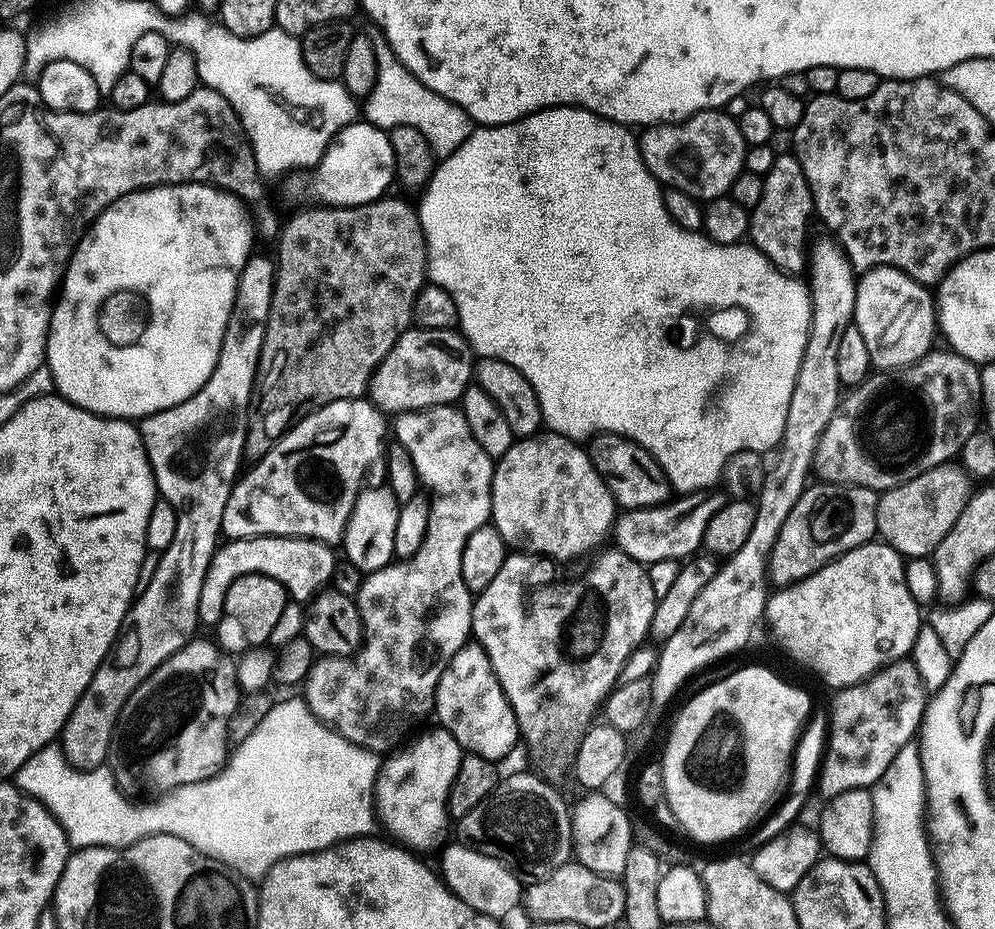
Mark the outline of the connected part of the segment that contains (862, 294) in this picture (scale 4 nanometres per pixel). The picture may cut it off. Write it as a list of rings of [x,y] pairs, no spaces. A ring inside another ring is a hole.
[[[872,268],[856,281],[856,305],[854,306],[854,326],[866,338],[866,350],[870,350],[873,369],[881,368],[892,372],[895,368],[907,370],[920,363],[923,356],[933,351],[932,339],[938,336],[938,308],[927,287],[910,278],[897,268]]]

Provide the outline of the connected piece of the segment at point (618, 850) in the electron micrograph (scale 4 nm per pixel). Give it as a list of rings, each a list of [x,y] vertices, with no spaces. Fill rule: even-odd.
[[[592,790],[571,807],[572,851],[575,863],[586,866],[599,876],[623,877],[626,858],[634,846],[634,824],[628,816],[600,790]]]

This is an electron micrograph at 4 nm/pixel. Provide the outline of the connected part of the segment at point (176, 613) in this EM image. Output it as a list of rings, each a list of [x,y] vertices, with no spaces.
[[[257,254],[249,255],[247,262],[242,266],[242,270],[240,271],[240,277],[236,283],[234,302],[232,303],[232,309],[228,315],[228,321],[226,322],[226,330],[222,334],[222,342],[220,343],[220,349],[218,350],[216,369],[210,374],[210,378],[206,378],[204,385],[202,385],[202,387],[200,387],[200,389],[198,389],[198,391],[196,391],[196,393],[190,398],[186,398],[182,402],[178,402],[174,406],[170,406],[161,412],[151,412],[151,414],[143,417],[143,419],[139,421],[138,427],[140,430],[140,436],[144,440],[144,449],[148,455],[148,464],[152,468],[152,476],[156,480],[159,495],[163,497],[163,499],[169,500],[174,506],[176,517],[178,518],[178,530],[174,530],[174,542],[170,542],[168,549],[160,553],[160,561],[157,564],[157,569],[154,570],[154,576],[151,578],[150,584],[146,587],[144,592],[139,593],[139,595],[133,599],[131,608],[129,608],[128,613],[124,615],[124,621],[120,624],[120,633],[117,634],[116,640],[112,644],[112,648],[106,653],[106,655],[104,655],[104,660],[98,666],[94,678],[86,686],[82,698],[78,703],[76,703],[74,710],[70,714],[70,718],[64,724],[64,731],[62,733],[64,756],[67,758],[69,764],[74,768],[91,770],[93,768],[101,767],[101,765],[107,761],[108,754],[112,751],[112,733],[116,731],[116,724],[120,720],[120,715],[126,706],[126,702],[130,698],[130,694],[134,694],[134,690],[138,690],[140,683],[142,683],[142,681],[146,679],[147,676],[163,662],[163,660],[170,659],[170,657],[177,652],[181,646],[187,644],[189,640],[197,635],[196,628],[198,629],[198,621],[200,618],[200,615],[198,614],[198,602],[200,601],[200,595],[202,594],[202,582],[204,581],[204,575],[208,572],[208,567],[212,561],[212,554],[218,547],[216,532],[218,536],[218,533],[222,529],[222,514],[226,510],[226,502],[232,493],[232,485],[236,483],[238,473],[241,471],[240,460],[242,461],[242,457],[244,456],[244,439],[248,433],[248,405],[252,402],[254,385],[260,370],[260,355],[262,354],[264,339],[266,338],[266,326],[268,325],[268,319],[270,318],[270,306],[272,305],[272,295],[274,294],[274,282],[276,281],[275,259],[273,259],[271,255],[256,255]]]

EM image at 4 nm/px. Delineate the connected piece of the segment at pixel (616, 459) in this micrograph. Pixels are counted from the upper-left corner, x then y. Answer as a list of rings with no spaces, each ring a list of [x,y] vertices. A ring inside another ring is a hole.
[[[601,432],[587,441],[586,451],[621,509],[655,508],[669,499],[670,485],[662,466],[658,466],[656,459],[644,447],[628,437]]]

